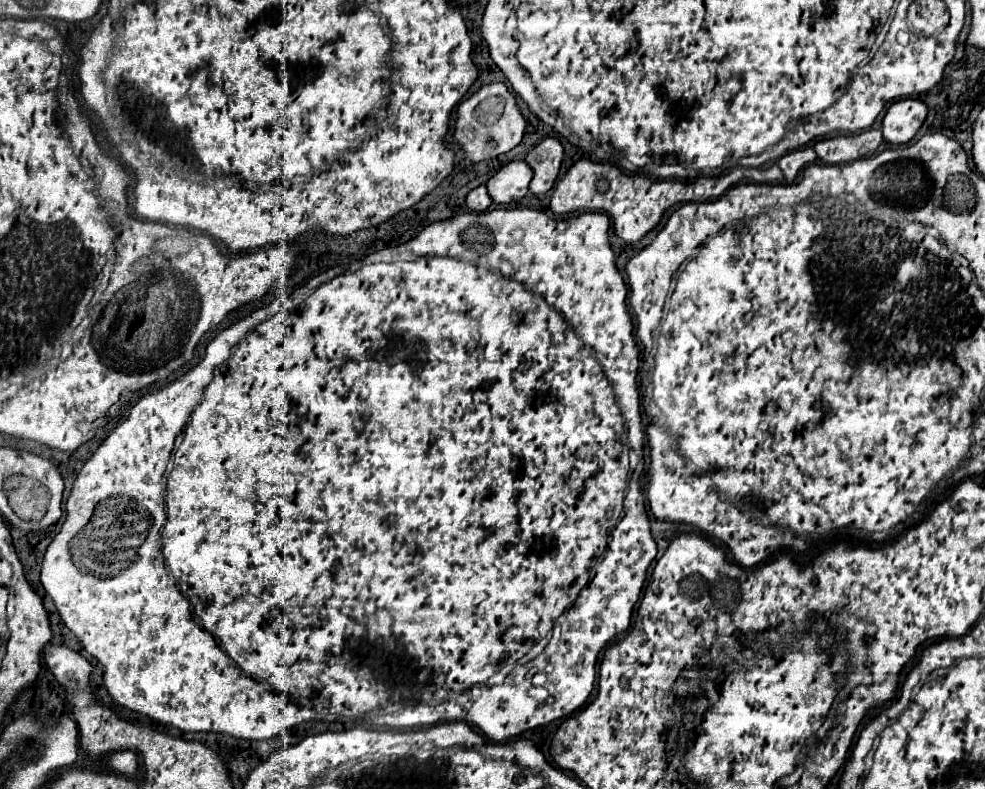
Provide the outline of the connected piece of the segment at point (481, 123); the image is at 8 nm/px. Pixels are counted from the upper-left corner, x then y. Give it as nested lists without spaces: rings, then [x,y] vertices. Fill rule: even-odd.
[[[490,83],[480,87],[474,95],[464,99],[458,107],[458,117],[454,125],[454,139],[464,147],[472,163],[498,157],[522,141],[526,119],[522,117],[516,95],[504,83]]]

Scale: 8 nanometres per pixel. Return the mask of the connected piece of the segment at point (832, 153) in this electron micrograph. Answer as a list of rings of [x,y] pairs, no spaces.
[[[868,129],[858,135],[840,135],[830,139],[818,139],[814,143],[814,151],[820,161],[838,165],[838,163],[852,163],[856,159],[872,155],[878,145],[882,143],[882,131]]]

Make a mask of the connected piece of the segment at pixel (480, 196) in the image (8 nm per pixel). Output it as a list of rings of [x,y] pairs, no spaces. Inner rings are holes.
[[[478,185],[476,189],[472,189],[466,197],[466,205],[472,209],[472,211],[486,211],[490,205],[492,205],[492,199],[488,195],[488,189],[486,185]]]

